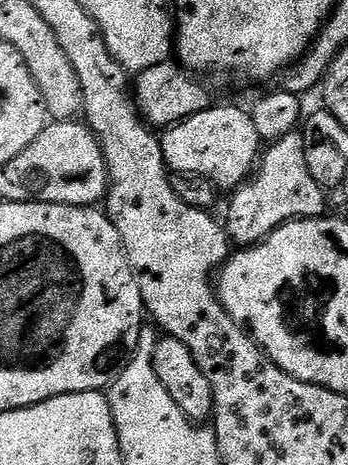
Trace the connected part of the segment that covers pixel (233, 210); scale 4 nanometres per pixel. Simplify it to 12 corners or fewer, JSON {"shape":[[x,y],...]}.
{"shape":[[297,131],[260,154],[223,216],[237,247],[326,212]]}

